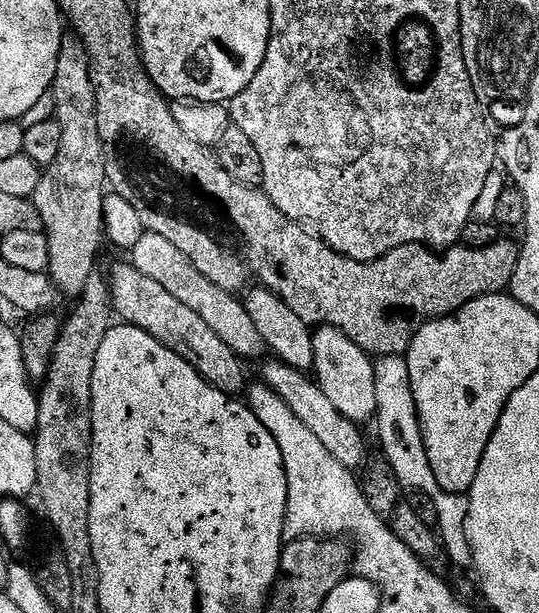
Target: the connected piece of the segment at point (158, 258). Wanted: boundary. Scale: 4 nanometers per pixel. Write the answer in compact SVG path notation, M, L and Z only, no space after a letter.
M145 231L140 241L130 251L130 261L138 268L142 275L150 280L161 284L166 292L177 297L186 308L193 309L218 336L222 336L225 344L242 360L256 358L260 353L265 353L266 347L262 336L258 336L258 328L254 328L254 322L250 318L247 305L233 291L218 288L213 281L210 281L182 255L170 240L163 239L158 233Z

